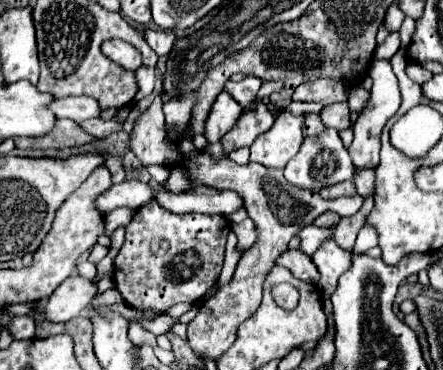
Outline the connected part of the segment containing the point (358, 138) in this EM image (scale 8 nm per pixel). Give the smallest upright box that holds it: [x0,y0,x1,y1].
[349,60,401,170]

